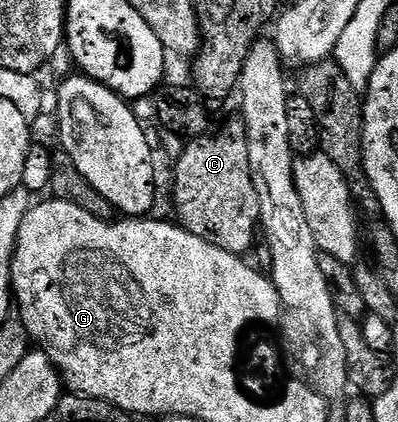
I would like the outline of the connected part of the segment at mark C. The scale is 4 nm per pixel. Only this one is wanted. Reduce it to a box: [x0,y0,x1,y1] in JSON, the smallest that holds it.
[174,121,260,255]

